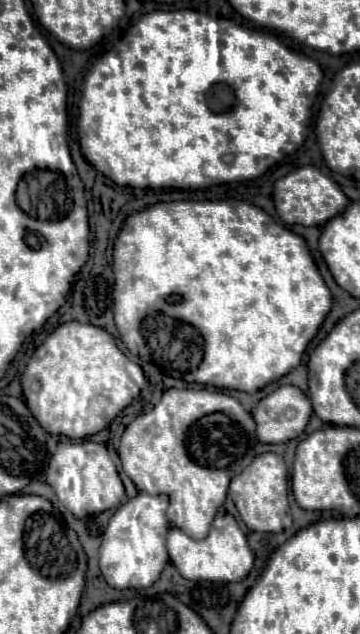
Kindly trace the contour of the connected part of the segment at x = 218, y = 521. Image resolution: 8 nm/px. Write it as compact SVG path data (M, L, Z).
M218 514L210 526L210 534L202 540L190 538L180 528L170 528L166 536L166 548L172 564L186 580L210 580L210 582L240 582L248 576L254 554L248 546L246 534L230 514Z

